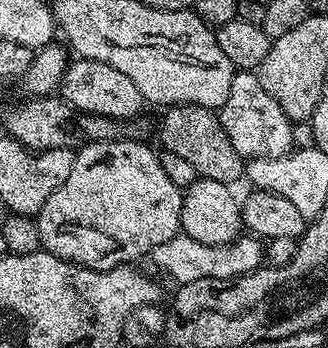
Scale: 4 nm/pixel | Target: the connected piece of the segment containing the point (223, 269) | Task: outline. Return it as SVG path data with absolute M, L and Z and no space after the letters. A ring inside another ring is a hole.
M182 233L174 235L165 245L157 245L149 252L149 259L152 259L165 274L171 279L176 279L176 284L182 285L201 281L202 279L232 279L248 275L250 271L256 271L265 259L265 247L256 236L250 233L240 234L239 238L225 245L201 245L201 241L193 241L193 237Z

